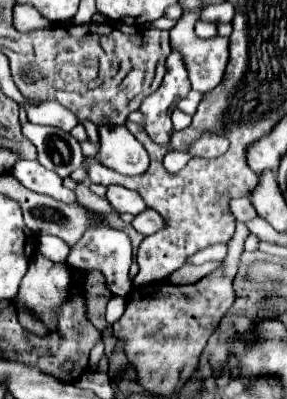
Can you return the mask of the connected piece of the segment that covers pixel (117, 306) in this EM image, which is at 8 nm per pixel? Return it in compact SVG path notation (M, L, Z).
M113 296L111 300L109 300L109 304L107 304L107 322L109 324L113 324L121 314L123 314L123 310L126 308L126 298L123 296Z

